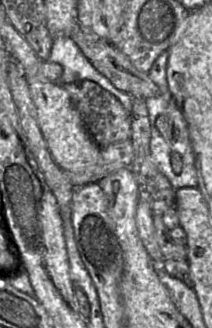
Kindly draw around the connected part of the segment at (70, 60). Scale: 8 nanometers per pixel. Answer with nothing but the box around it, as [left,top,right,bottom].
[48,37,115,93]

